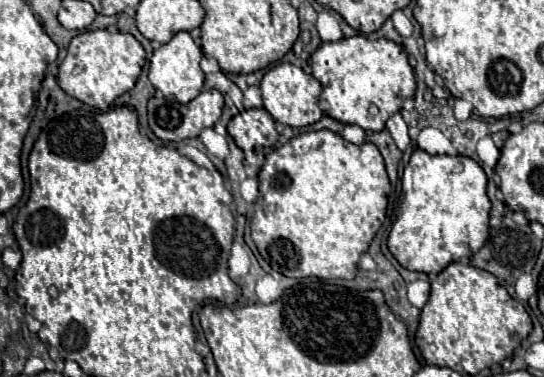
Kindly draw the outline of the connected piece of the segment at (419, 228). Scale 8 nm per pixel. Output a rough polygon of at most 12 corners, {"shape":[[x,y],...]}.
{"shape":[[415,150],[387,246],[439,274],[485,244],[487,176]]}

